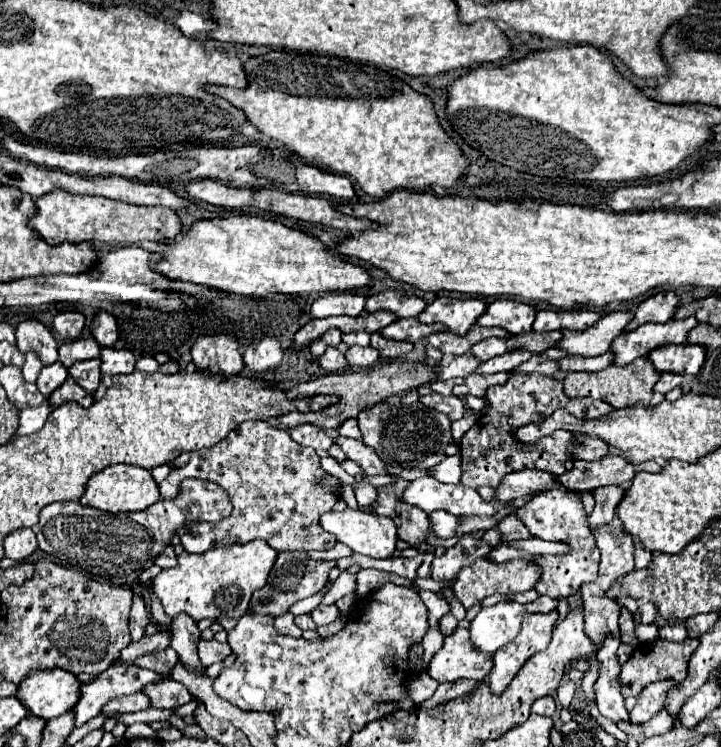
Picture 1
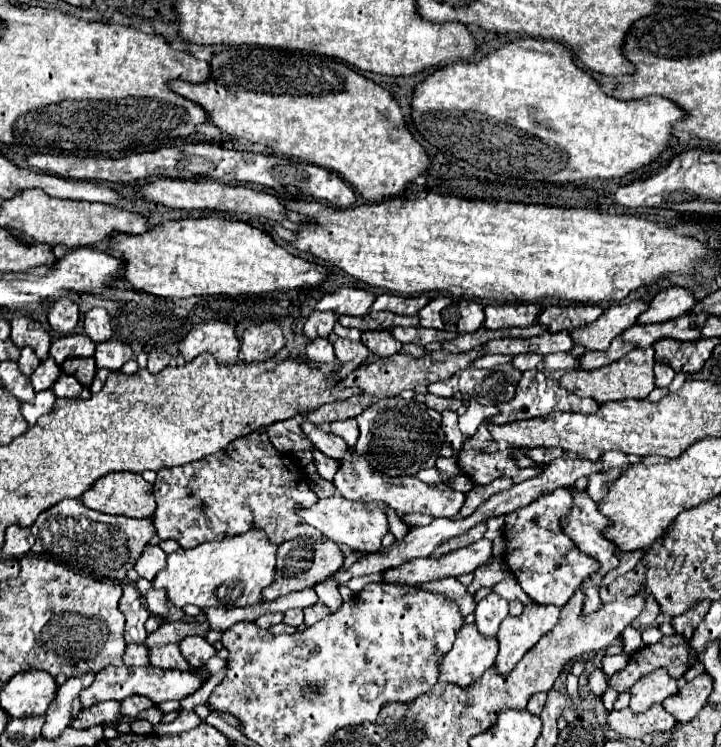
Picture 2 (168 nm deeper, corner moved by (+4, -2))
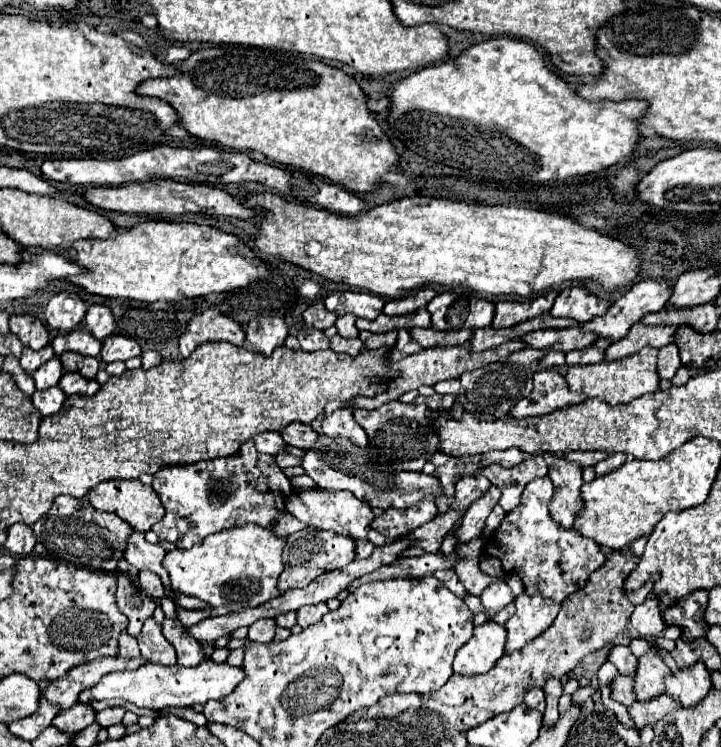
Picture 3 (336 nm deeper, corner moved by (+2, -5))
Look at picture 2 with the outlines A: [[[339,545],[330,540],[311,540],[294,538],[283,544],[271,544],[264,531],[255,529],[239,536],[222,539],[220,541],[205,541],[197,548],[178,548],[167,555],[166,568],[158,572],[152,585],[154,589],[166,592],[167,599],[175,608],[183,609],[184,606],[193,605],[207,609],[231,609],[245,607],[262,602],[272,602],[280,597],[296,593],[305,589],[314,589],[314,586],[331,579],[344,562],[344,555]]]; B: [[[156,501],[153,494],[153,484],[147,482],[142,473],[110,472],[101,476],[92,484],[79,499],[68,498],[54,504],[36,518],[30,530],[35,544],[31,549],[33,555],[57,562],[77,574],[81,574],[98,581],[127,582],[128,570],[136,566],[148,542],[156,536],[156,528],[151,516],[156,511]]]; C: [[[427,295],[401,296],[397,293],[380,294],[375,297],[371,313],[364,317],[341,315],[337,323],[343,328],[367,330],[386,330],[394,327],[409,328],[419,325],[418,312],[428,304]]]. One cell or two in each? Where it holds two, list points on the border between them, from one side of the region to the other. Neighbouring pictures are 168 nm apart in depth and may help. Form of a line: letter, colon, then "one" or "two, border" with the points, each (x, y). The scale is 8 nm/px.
A: two, border (277, 547), (273, 580), (261, 592), (261, 599), (263, 601)
B: two, border (79, 499), (91, 509), (103, 513), (121, 514), (130, 517), (150, 517)
C: two, border (371, 313), (388, 310), (402, 315), (416, 315)

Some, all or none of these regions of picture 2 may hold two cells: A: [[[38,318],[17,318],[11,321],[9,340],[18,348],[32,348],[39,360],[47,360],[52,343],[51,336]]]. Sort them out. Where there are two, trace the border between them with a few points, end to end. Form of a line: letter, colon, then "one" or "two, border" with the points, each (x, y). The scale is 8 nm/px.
A: one

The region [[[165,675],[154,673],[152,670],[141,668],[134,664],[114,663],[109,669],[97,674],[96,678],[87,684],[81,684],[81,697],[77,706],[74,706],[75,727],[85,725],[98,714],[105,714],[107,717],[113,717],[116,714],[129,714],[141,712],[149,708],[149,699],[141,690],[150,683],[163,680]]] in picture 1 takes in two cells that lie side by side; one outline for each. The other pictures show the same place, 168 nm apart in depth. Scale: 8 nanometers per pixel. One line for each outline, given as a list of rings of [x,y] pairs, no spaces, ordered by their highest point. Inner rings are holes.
[[[114,663],[109,669],[97,674],[91,682],[81,684],[81,697],[73,708],[75,727],[85,725],[85,722],[101,714],[102,707],[110,700],[141,692],[146,685],[163,678],[165,675],[134,664]]]
[[[135,692],[135,694],[124,695],[110,700],[102,707],[101,714],[113,717],[116,714],[141,712],[147,708],[149,708],[149,699],[146,697],[146,694]]]

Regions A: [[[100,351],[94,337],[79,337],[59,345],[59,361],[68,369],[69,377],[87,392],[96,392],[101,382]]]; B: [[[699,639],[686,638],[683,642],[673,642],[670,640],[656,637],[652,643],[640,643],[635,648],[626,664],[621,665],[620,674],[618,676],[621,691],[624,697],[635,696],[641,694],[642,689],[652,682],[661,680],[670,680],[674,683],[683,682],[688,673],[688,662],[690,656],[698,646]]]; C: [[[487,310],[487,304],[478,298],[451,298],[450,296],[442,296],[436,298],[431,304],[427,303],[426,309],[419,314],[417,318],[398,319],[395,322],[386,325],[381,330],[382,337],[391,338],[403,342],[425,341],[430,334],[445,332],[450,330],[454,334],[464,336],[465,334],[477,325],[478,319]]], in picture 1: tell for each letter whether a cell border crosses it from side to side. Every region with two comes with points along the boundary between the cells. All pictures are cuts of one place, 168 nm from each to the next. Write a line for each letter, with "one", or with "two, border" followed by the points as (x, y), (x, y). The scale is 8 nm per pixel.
A: two, border (98, 358), (74, 361), (67, 368)
B: one
C: two, border (416, 318), (423, 323), (440, 322), (447, 328)

